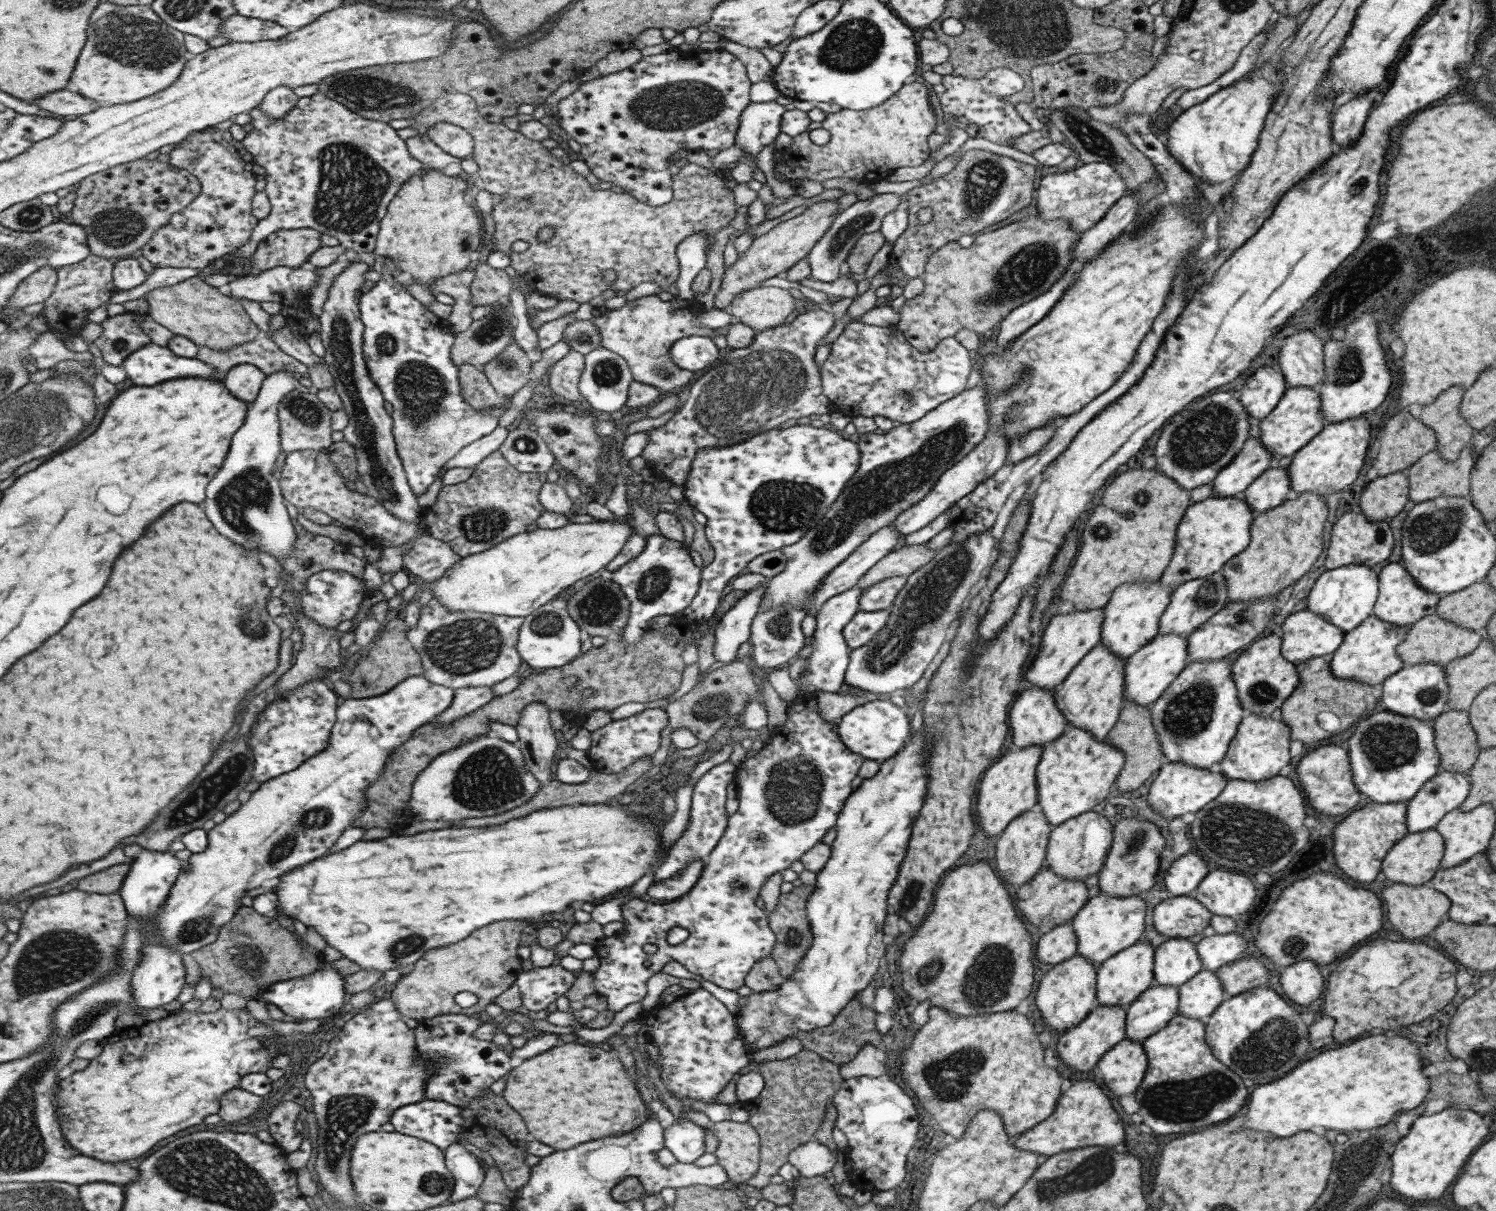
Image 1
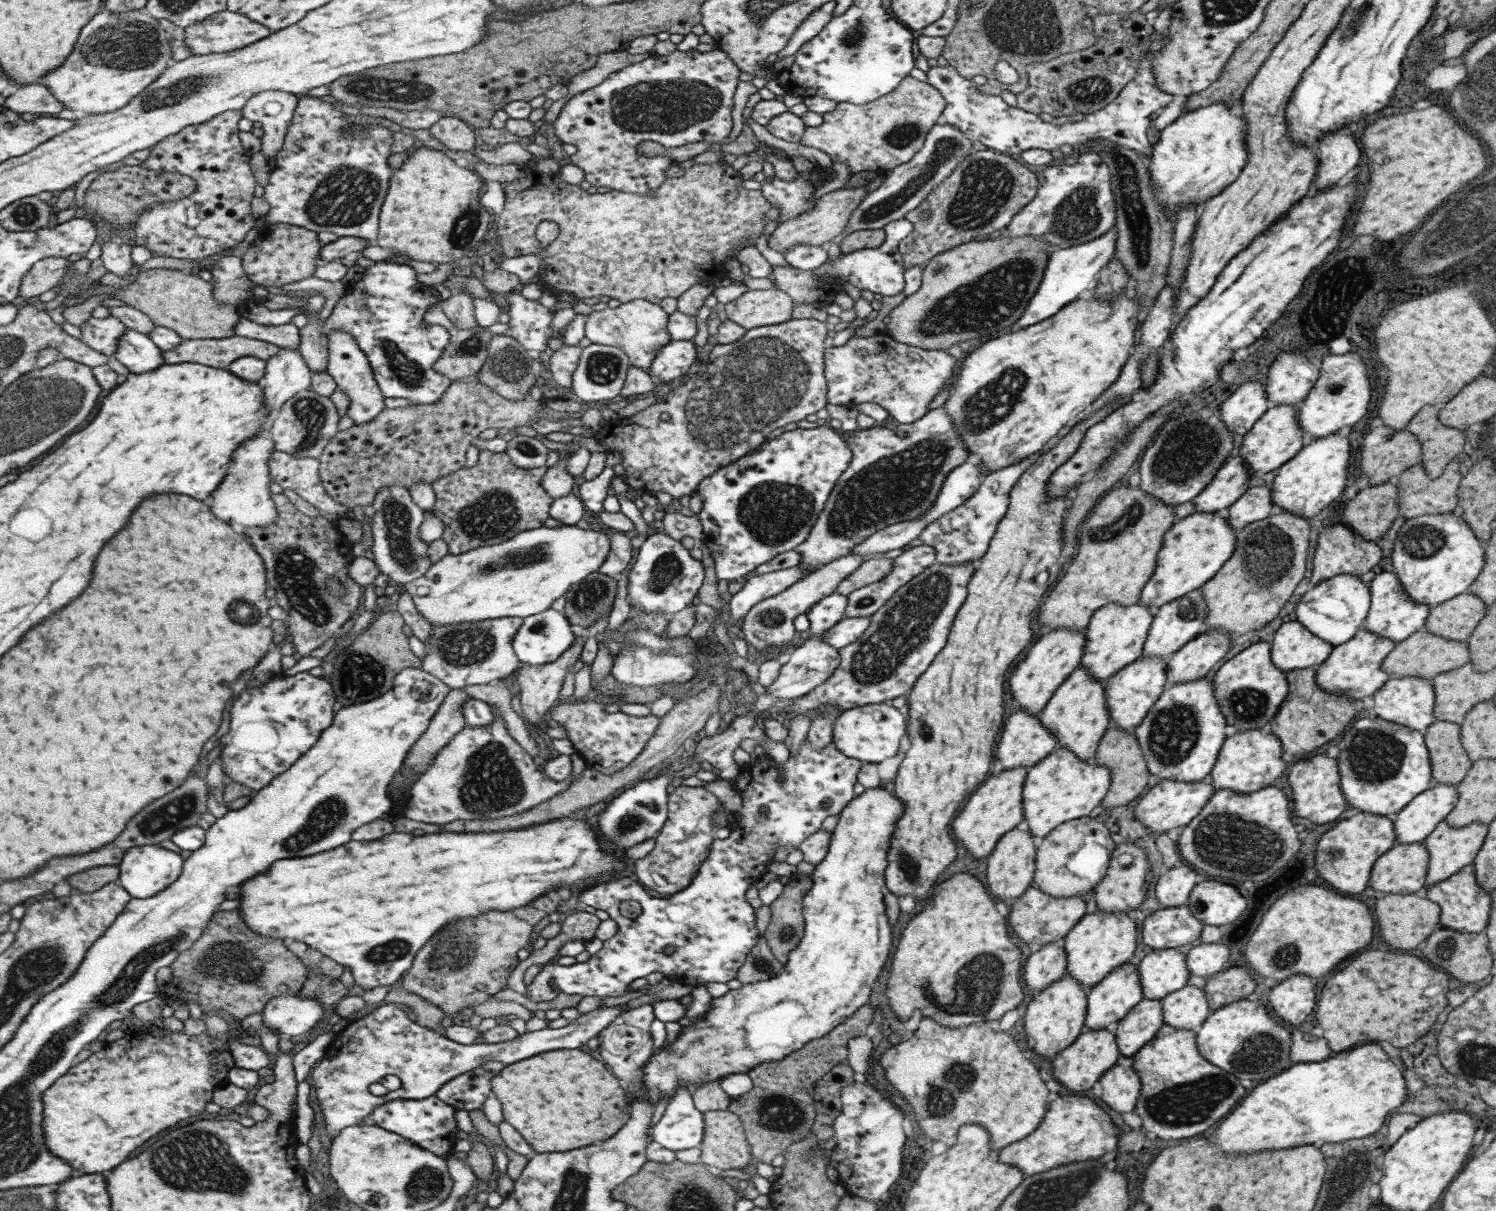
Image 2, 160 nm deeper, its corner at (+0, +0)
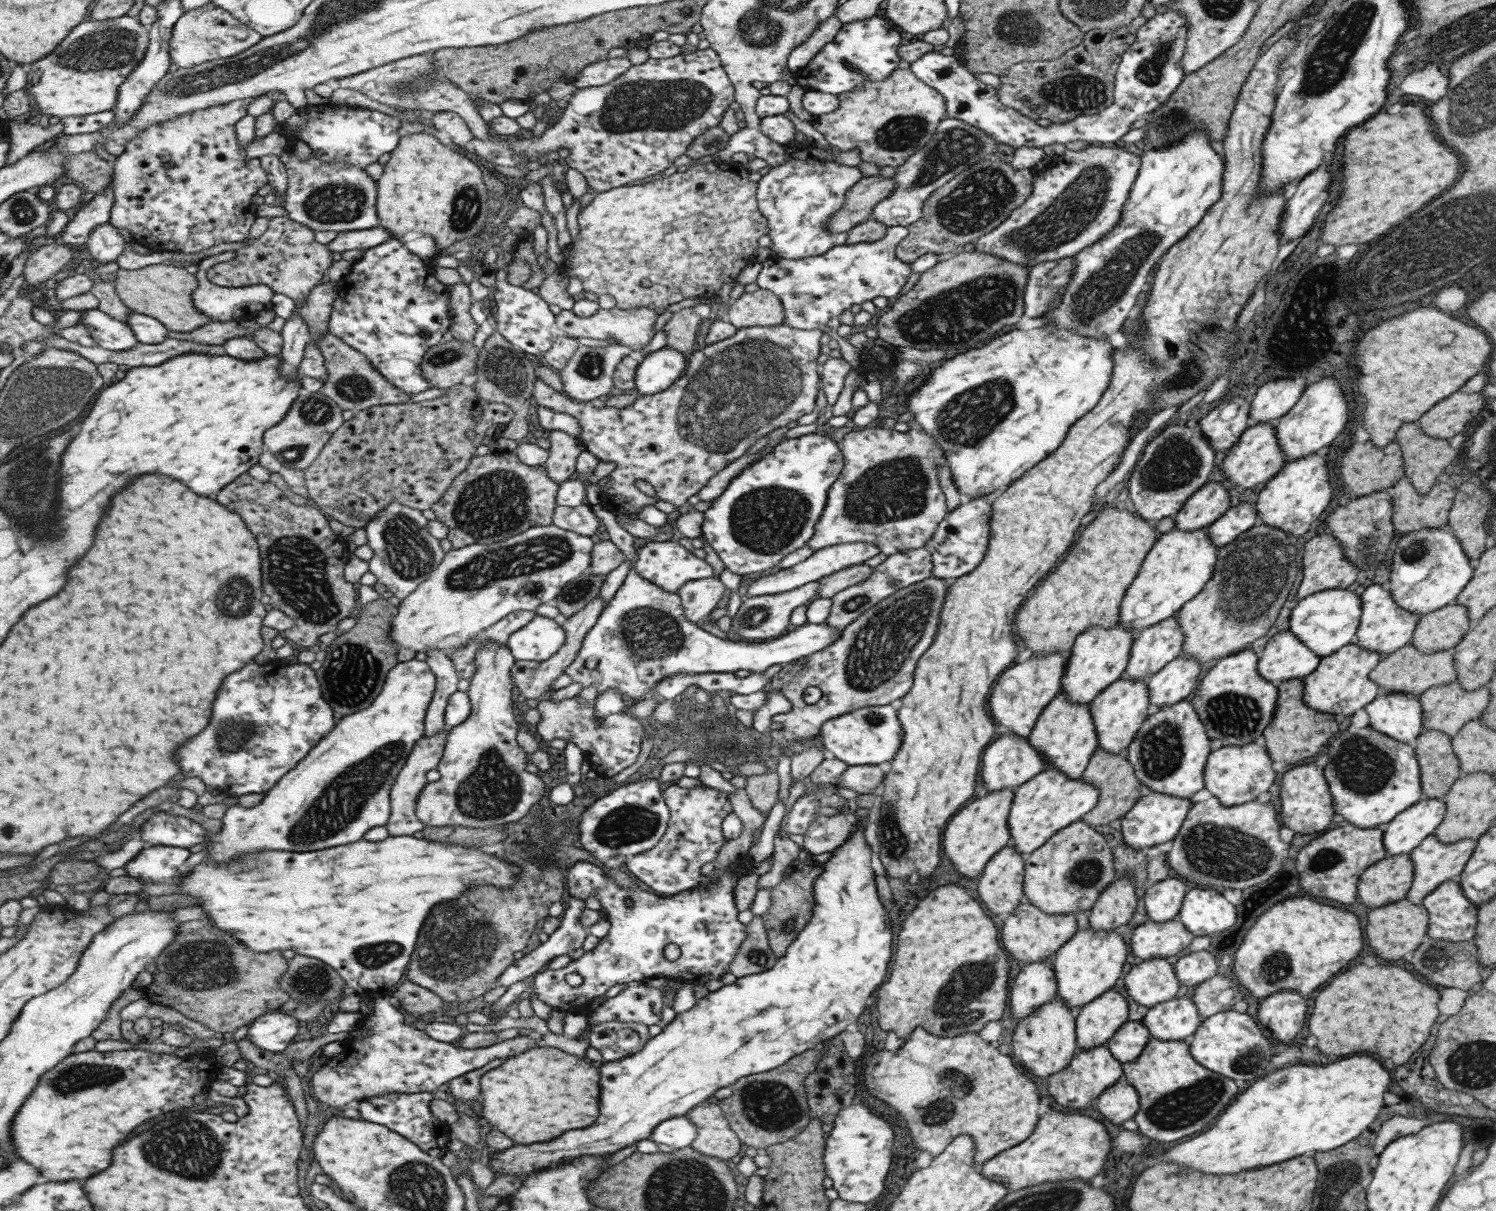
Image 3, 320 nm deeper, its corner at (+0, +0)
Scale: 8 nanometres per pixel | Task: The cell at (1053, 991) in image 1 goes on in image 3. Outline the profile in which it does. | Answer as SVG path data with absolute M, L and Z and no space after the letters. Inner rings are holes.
M1057 997L1043 1002L1039 1009L1016 1022L1011 1036L1011 1054L1019 1064L1028 1070L1030 1076L1046 1079L1050 1074L1055 1074L1069 1064L1073 1055L1079 1048L1075 1043L1075 1013Z

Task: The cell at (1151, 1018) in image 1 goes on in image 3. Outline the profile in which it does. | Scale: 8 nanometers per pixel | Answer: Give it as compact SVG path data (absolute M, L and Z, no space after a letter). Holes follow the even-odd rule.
M1141 1020L1125 1021L1109 1038L1106 1046L1115 1060L1124 1063L1135 1060L1149 1040L1149 1031Z

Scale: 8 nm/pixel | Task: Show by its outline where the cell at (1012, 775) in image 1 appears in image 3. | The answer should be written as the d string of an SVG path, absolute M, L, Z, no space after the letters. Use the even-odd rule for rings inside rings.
M1013 789L988 792L957 811L947 821L942 832L941 854L955 872L965 878L976 878L993 854L1009 844L1007 820L1013 793Z

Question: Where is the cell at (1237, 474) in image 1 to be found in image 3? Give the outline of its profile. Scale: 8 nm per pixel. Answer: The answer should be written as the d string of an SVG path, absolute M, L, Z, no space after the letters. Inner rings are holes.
M1221 482L1205 483L1191 493L1191 497L1183 503L1181 510L1172 517L1175 521L1174 528L1181 531L1197 531L1211 525L1213 521L1217 520L1230 508L1229 500L1227 491L1223 488Z

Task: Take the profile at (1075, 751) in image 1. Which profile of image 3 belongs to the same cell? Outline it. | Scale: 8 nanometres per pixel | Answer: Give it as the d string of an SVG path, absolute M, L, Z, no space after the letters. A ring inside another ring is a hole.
M1048 765L1013 791L1007 820L1009 845L1023 856L1039 848L1058 830L1080 820L1095 806L1098 799L1098 790L1093 785L1079 779L1069 779L1060 770Z

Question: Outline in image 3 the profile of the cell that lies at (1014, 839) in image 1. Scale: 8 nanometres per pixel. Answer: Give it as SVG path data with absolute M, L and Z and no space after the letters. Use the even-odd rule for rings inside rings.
M1007 844L993 854L977 876L978 900L991 914L1008 915L1024 901L1022 858L1023 855Z

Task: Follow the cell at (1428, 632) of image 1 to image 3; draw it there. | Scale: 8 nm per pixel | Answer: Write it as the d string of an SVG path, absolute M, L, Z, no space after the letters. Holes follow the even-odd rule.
M1411 642L1403 645L1391 654L1383 656L1369 672L1368 678L1386 692L1409 692L1421 694L1431 686L1441 686L1456 680L1453 662L1454 647L1438 650L1431 654L1421 654Z

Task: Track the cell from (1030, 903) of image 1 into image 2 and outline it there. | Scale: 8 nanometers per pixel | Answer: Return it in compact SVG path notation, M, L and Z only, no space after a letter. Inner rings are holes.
M1030 886L1021 896L1008 902L1009 911L1006 914L1008 927L1015 936L1030 947L1033 953L1039 946L1048 942L1061 941L1061 939L1077 924L1077 921L1085 915L1085 903L1080 896L1069 898L1053 898L1041 892L1036 886Z

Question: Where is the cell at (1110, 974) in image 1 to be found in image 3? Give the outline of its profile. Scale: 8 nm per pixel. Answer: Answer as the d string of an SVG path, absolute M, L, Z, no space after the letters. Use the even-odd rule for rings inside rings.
M1113 988L1087 1002L1075 1013L1075 1043L1079 1049L1106 1045L1113 1033L1127 1021L1125 998Z

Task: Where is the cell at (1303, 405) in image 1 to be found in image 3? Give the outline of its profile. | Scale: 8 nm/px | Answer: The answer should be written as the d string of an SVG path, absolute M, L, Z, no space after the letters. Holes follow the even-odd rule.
M1257 422L1255 425L1248 426L1224 454L1219 466L1221 476L1227 482L1235 486L1246 489L1252 488L1259 482L1267 482L1277 471L1281 470L1285 463L1284 454L1278 447L1276 433L1272 424L1269 422Z

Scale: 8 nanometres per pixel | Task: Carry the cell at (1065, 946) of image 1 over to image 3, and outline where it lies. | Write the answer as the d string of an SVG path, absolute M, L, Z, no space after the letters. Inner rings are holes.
M1044 958L1039 962L1030 962L1026 964L1015 976L1013 986L1009 989L1008 1009L1009 1018L1011 1020L1019 1020L1033 1013L1041 1007L1043 1002L1049 1002L1057 992L1057 983L1055 983L1055 975L1052 971L1052 963L1050 958Z

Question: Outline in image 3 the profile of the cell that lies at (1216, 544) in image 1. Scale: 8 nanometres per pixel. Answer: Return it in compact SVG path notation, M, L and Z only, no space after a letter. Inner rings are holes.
M1207 527L1197 531L1173 528L1166 534L1160 534L1144 556L1136 578L1125 589L1117 623L1131 630L1135 639L1143 629L1176 614L1211 578L1217 562L1216 552L1219 550L1212 544L1207 535Z

